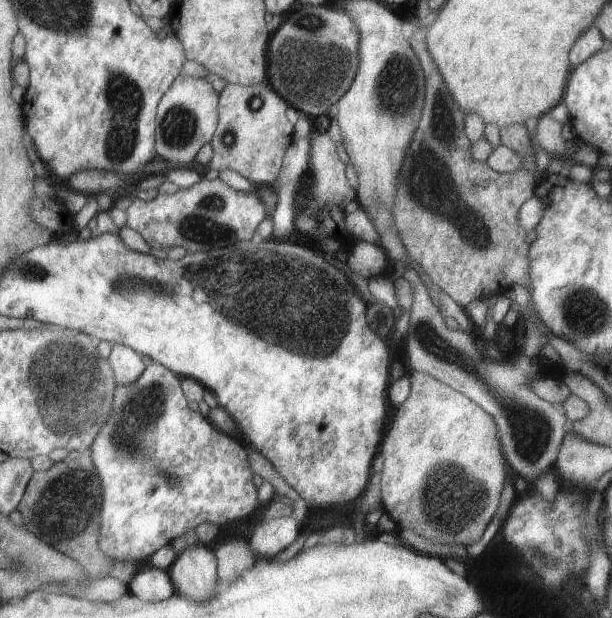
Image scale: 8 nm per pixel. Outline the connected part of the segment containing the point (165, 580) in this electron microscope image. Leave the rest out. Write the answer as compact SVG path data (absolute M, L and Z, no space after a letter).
M156 567L139 570L128 584L129 592L147 602L163 602L175 593L169 571Z

